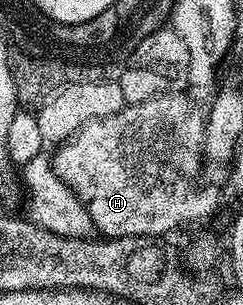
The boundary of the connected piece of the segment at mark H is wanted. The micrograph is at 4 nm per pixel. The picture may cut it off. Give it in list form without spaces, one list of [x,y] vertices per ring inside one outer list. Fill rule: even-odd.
[[[184,91],[168,92],[138,104],[131,104],[119,109],[115,114],[107,114],[107,118],[99,118],[95,122],[87,122],[70,140],[65,141],[52,153],[51,159],[55,174],[77,196],[79,202],[91,216],[94,229],[105,238],[127,238],[128,236],[151,236],[154,238],[168,237],[168,232],[181,228],[184,224],[195,224],[207,216],[213,216],[221,208],[221,192],[217,188],[204,188],[201,185],[201,164],[203,165],[203,145],[205,143],[206,113]]]

